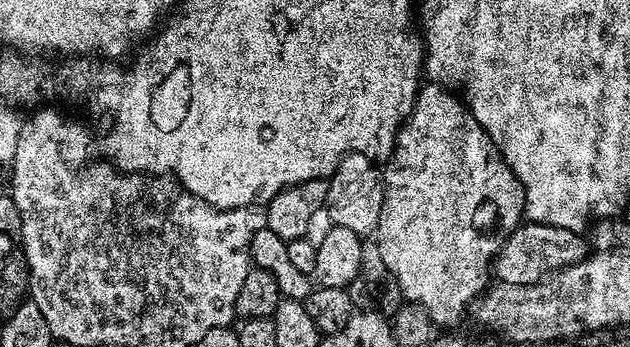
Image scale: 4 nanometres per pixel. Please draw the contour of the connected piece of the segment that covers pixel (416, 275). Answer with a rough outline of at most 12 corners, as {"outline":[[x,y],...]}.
{"outline":[[423,84],[376,234],[403,298],[454,325],[522,184],[457,92]]}

